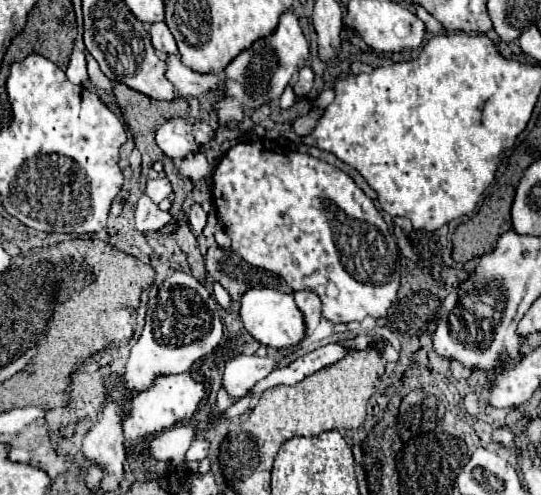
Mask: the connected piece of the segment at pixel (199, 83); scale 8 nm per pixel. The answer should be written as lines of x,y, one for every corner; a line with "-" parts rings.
169,55
165,63
167,63
167,79
175,85
177,93
183,97
187,97
187,95
197,97
205,91
213,91
223,85
221,75
197,73
193,69
189,69
187,65
183,65
179,55

